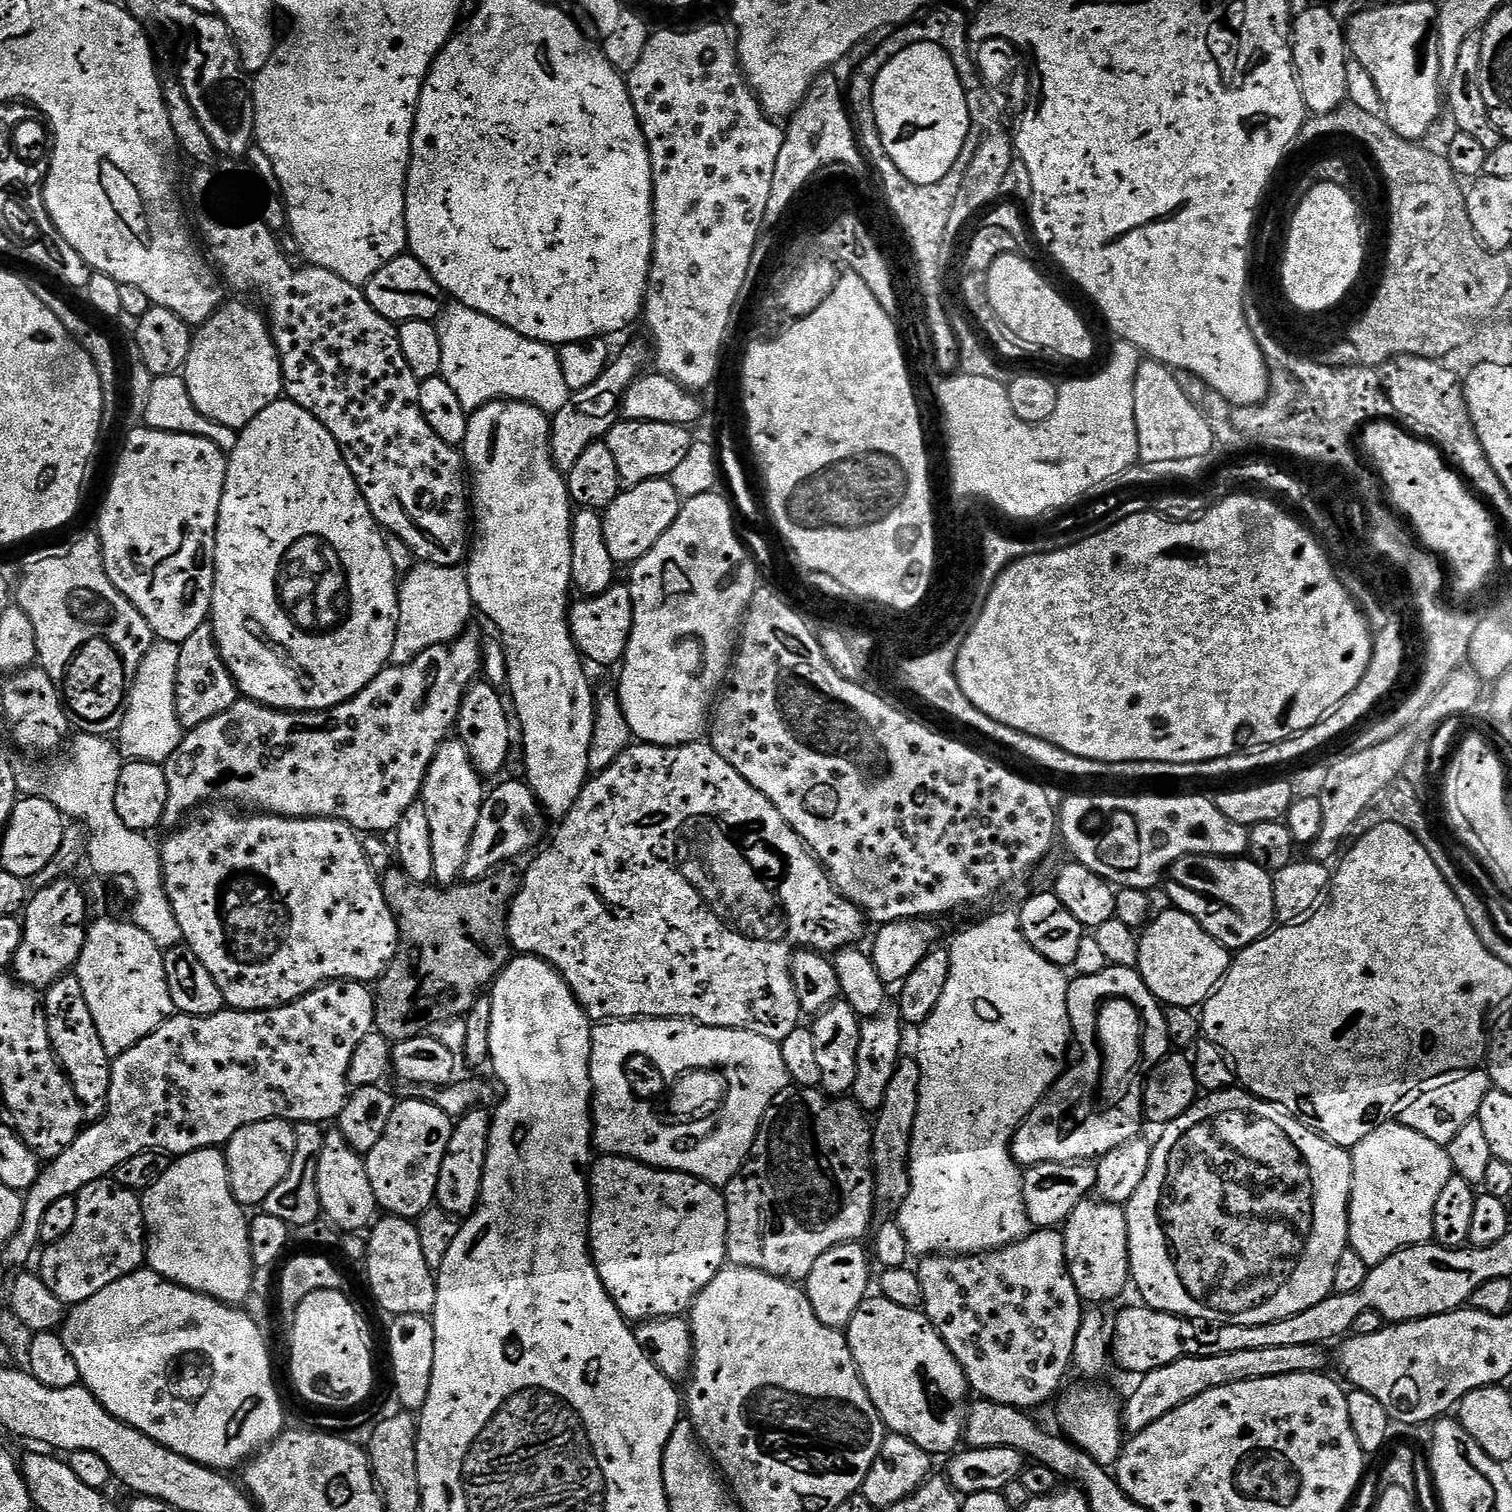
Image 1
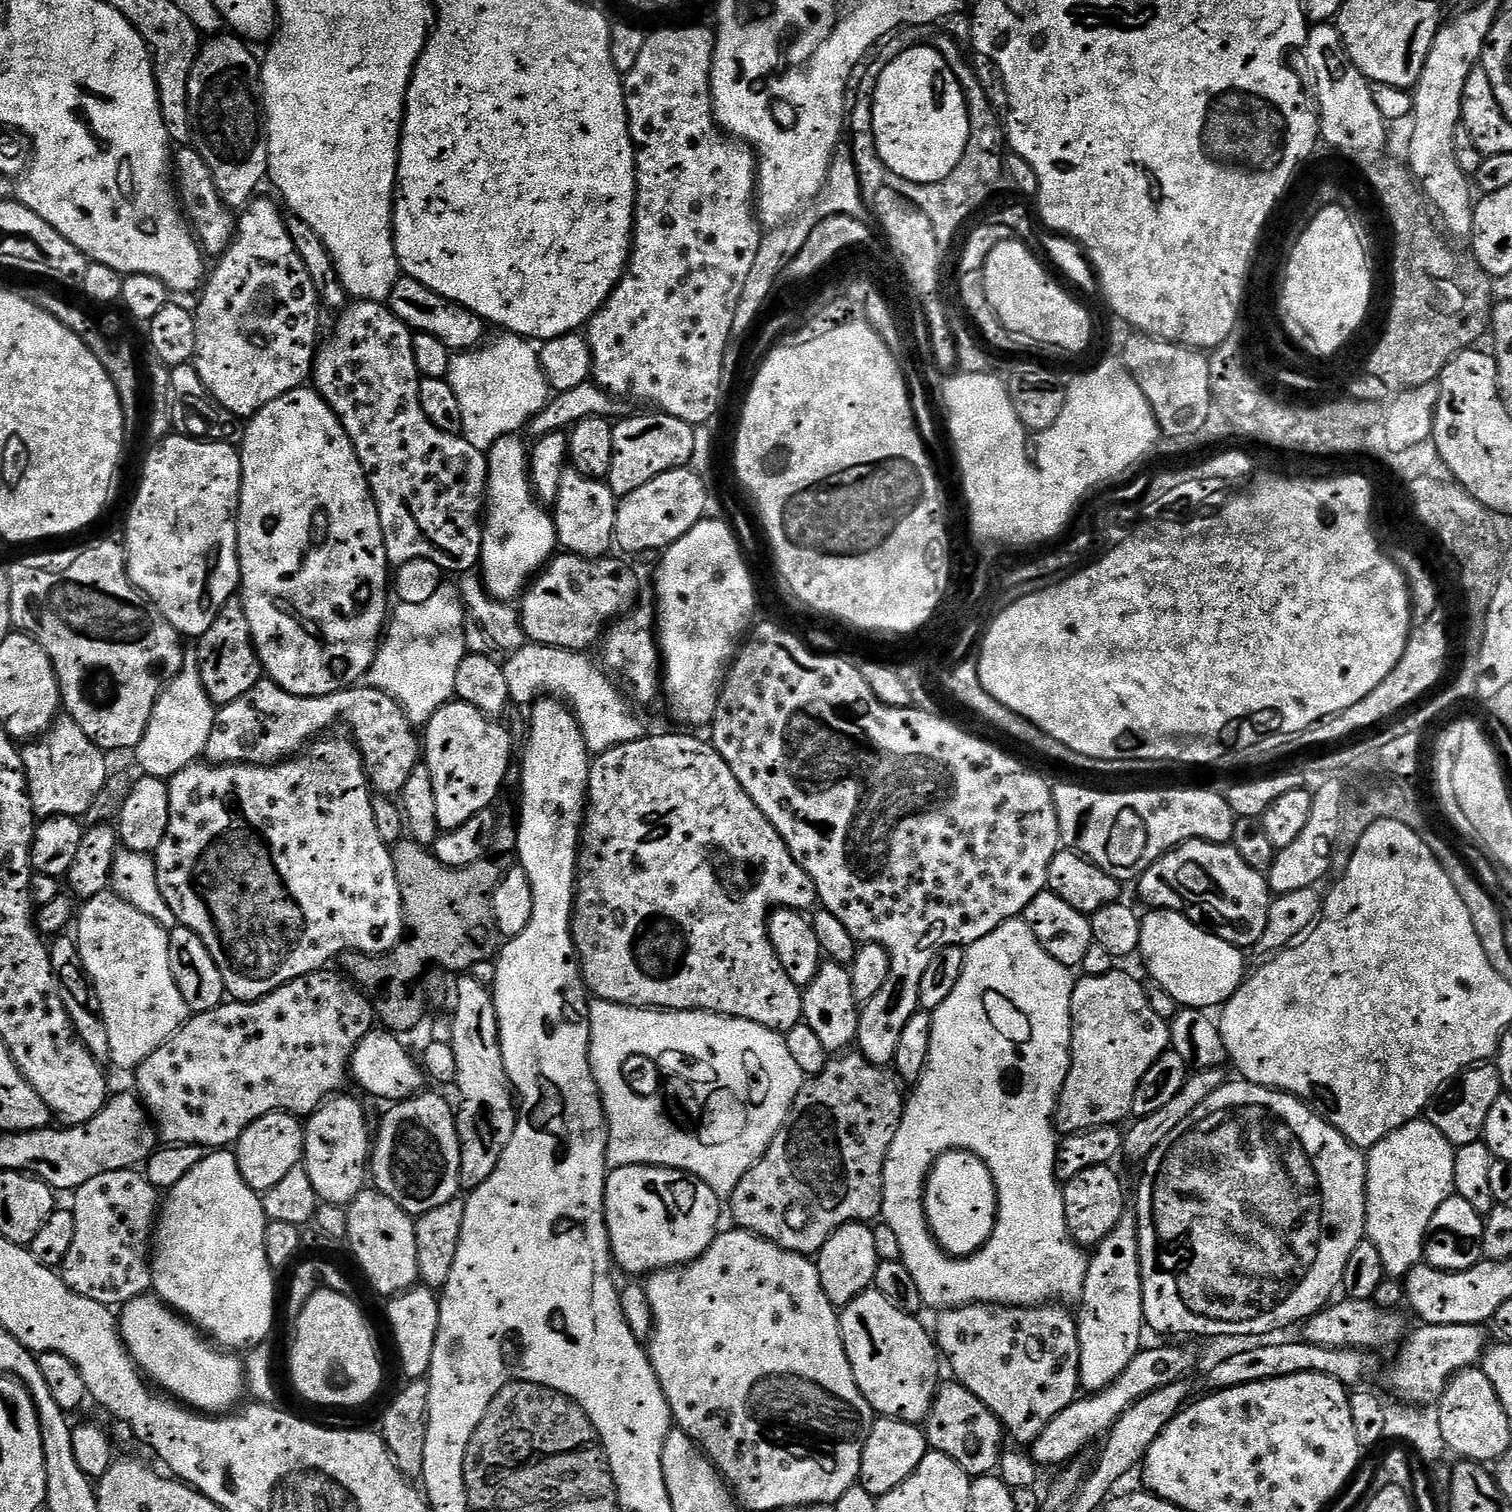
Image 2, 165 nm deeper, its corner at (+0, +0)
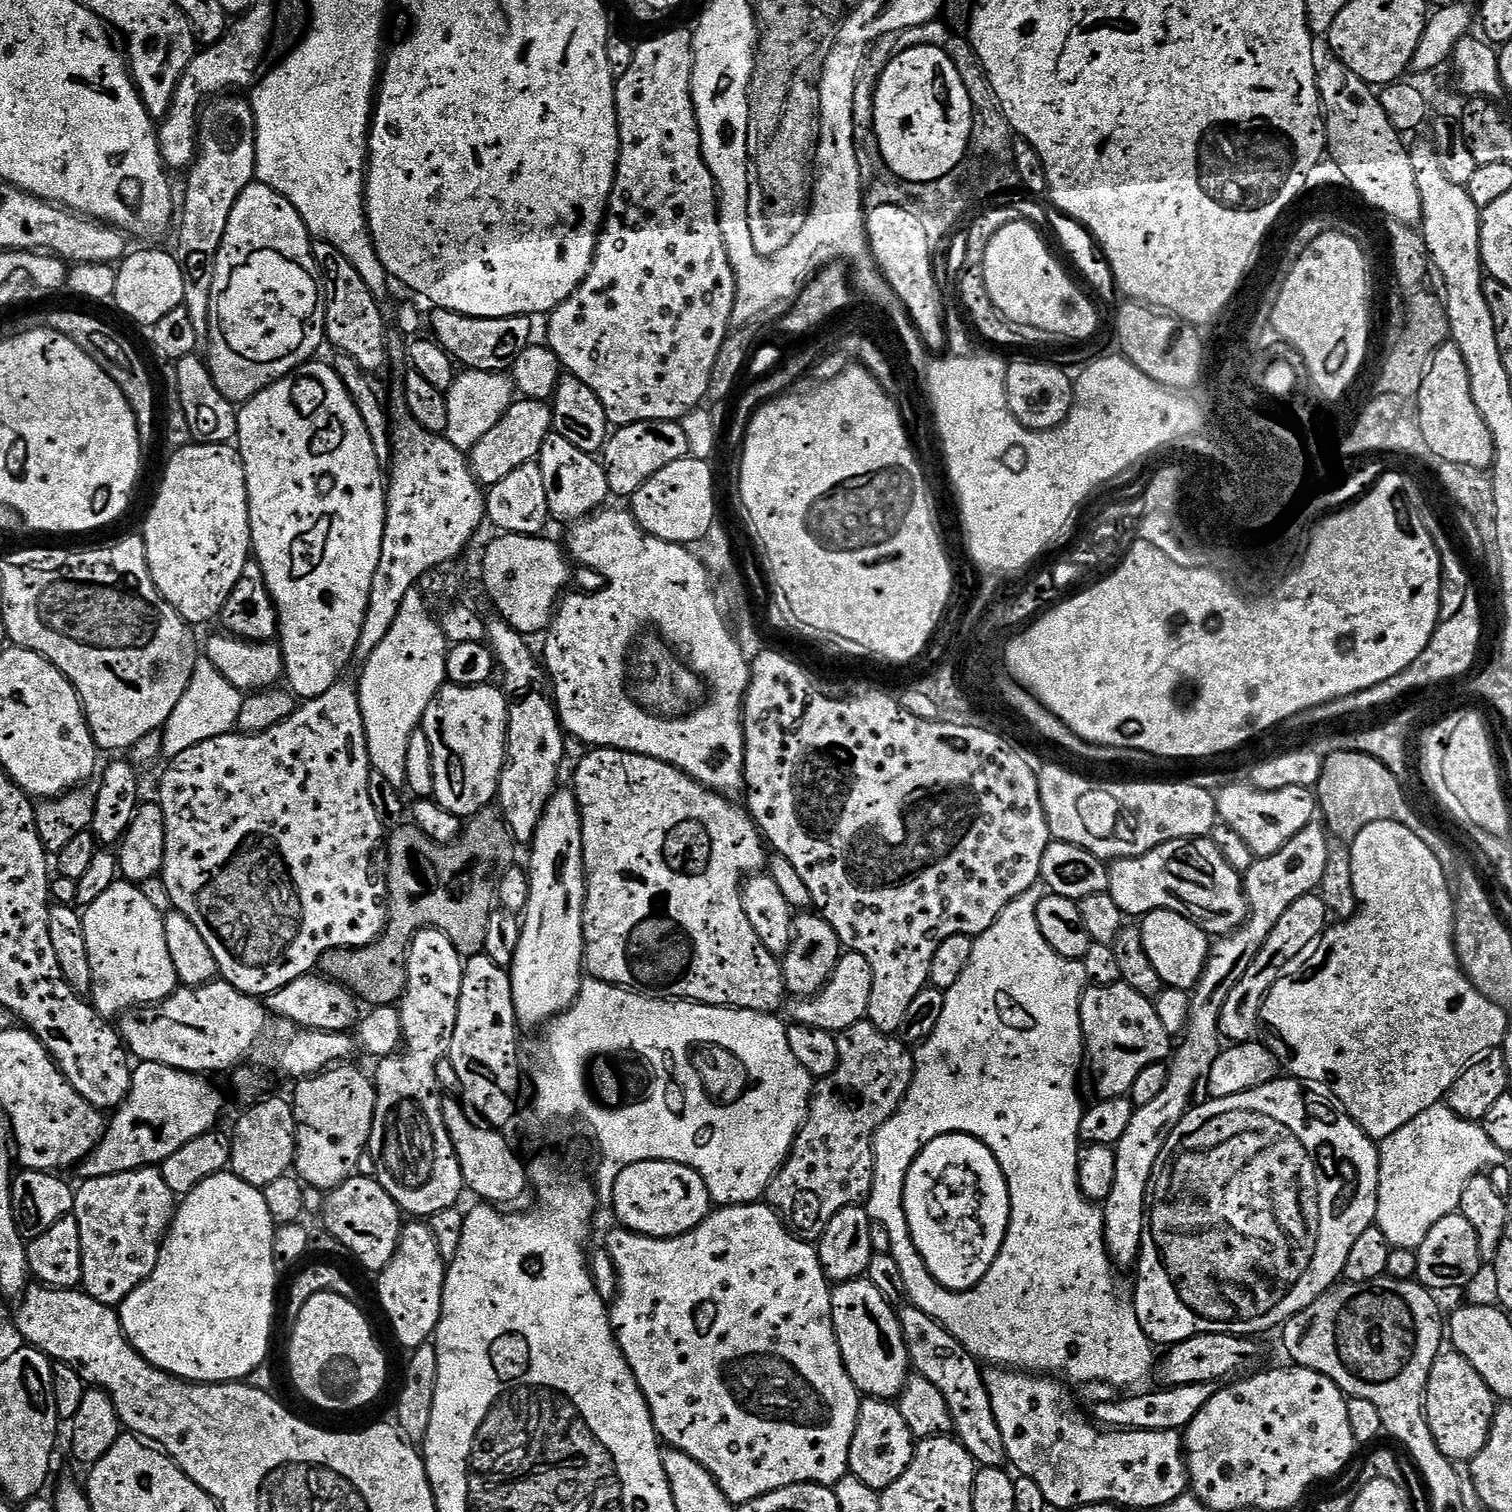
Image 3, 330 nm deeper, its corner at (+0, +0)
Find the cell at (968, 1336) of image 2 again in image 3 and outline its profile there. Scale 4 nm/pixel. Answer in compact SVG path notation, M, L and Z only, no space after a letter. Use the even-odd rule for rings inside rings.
M992 1366L984 1372L984 1381L1005 1443L1007 1463L1013 1464L1019 1475L1038 1482L1049 1509L1120 1504L1125 1510L1162 1510L1189 1491L1180 1432L1101 1430L1090 1420L1088 1424L1065 1385L1048 1374Z

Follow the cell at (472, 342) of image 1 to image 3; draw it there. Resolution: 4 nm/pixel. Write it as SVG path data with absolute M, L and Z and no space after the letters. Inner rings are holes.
M464 370L457 375L456 381L446 393L446 433L448 440L456 448L472 449L482 436L489 433L514 403L514 385L511 375L502 372L474 372Z

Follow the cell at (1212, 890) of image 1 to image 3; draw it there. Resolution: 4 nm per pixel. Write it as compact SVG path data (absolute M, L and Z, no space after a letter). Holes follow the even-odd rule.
M1211 838L1171 840L1144 856L1111 861L1108 893L1118 902L1118 910L1122 910L1125 917L1142 918L1154 910L1170 910L1193 920L1212 938L1237 932L1248 918L1241 873L1226 862Z

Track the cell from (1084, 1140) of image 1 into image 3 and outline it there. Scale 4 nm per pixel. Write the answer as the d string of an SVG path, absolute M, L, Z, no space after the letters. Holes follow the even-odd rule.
M1111 984L1110 986L1088 986L1084 989L1084 998L1080 1002L1080 1025L1084 1035L1084 1051L1086 1064L1090 1069L1104 1068L1100 1076L1099 1099L1109 1100L1119 1096L1128 1096L1134 1086L1134 1081L1146 1066L1167 1061L1174 1052L1174 1040L1162 1026L1162 1021L1156 1013L1156 1005L1148 1000L1138 990L1130 990L1125 984Z

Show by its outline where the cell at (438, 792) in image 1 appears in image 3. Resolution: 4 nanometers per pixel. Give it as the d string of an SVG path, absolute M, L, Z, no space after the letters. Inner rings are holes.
M449 683L424 715L422 730L430 738L434 762L434 799L448 812L471 818L497 799L504 751L508 749L508 698L499 687Z

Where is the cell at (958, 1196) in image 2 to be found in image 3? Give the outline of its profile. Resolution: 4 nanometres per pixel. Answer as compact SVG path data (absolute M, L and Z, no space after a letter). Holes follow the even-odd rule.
M955 1132L934 1138L906 1174L906 1222L926 1270L944 1288L964 1292L990 1270L1008 1233L1010 1194L994 1154L980 1140Z

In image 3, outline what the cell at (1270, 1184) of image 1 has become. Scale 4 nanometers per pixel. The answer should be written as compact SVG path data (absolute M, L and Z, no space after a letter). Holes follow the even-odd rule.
M1277 1078L1274 1082L1263 1084L1254 1090L1246 1090L1242 1094L1230 1094L1230 1098L1205 1099L1203 1101L1204 1104L1197 1103L1189 1108L1188 1113L1182 1118L1182 1122L1178 1122L1178 1126L1174 1126L1174 1134L1170 1134L1170 1138L1166 1138L1166 1146L1162 1146L1162 1154L1158 1154L1158 1162L1154 1166L1154 1174L1148 1187L1146 1231L1144 1241L1140 1247L1140 1258L1134 1268L1134 1273L1136 1272L1136 1300L1134 1299L1136 1317L1142 1326L1142 1330L1147 1334L1153 1345L1161 1346L1160 1344L1164 1344L1163 1346L1171 1346L1173 1344L1181 1344L1184 1340L1189 1340L1202 1334L1226 1334L1227 1336L1252 1338L1257 1335L1255 1332L1268 1332L1271 1328L1279 1329L1285 1320L1289 1320L1294 1314L1306 1310L1306 1306L1310 1306L1322 1293L1327 1292L1333 1284L1343 1277L1346 1257L1350 1255L1350 1249L1354 1247L1354 1241L1362 1235L1362 1230L1375 1225L1376 1211L1378 1210L1378 1170L1380 1169L1380 1150L1377 1141L1371 1140L1348 1117L1348 1113L1333 1103L1327 1095L1324 1097L1319 1096L1316 1092L1308 1092L1304 1096L1304 1088L1305 1085L1295 1078Z

